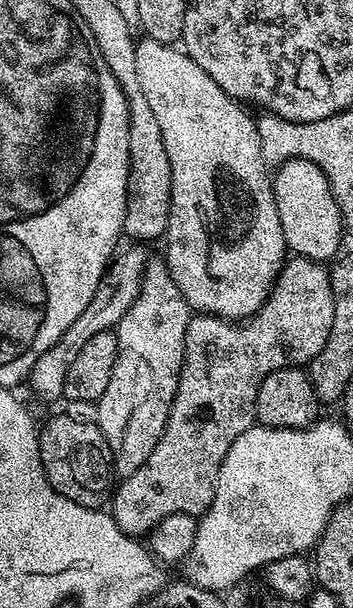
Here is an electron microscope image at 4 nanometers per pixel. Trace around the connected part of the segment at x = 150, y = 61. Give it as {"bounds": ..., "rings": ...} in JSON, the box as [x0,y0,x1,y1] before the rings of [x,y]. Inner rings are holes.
{"bounds":[135,37,289,321],"rings":[[[143,37],[136,42],[135,52],[137,53],[137,81],[141,81],[141,89],[145,89],[145,98],[149,100],[149,109],[153,109],[154,115],[157,116],[157,125],[161,125],[161,141],[165,143],[165,153],[169,155],[171,208],[169,209],[169,221],[167,222],[165,236],[165,244],[167,243],[165,262],[169,273],[173,277],[177,289],[181,289],[181,293],[191,307],[192,312],[218,315],[220,319],[246,321],[268,302],[269,296],[285,266],[283,254],[288,254],[289,251],[277,213],[273,179],[269,174],[268,164],[263,162],[259,124],[254,118],[250,119],[243,112],[246,110],[236,100],[229,98],[221,89],[221,85],[217,85],[217,81],[213,81],[213,77],[209,77],[209,73],[205,73],[205,69],[201,69],[201,65],[197,65],[197,61],[190,59],[187,52],[178,46],[158,43]]]}

